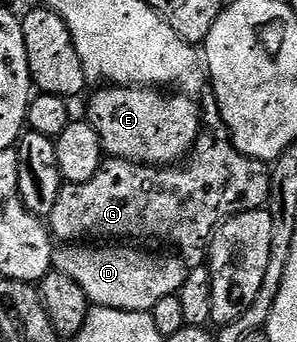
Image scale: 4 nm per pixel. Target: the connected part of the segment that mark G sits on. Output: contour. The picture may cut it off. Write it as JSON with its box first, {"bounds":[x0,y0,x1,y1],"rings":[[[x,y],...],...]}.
{"bounds":[46,136,272,254],"rings":[[[201,136],[197,140],[190,156],[179,167],[138,165],[134,161],[108,159],[101,164],[100,170],[94,175],[94,179],[90,179],[86,183],[78,183],[77,185],[65,184],[54,203],[54,211],[47,214],[46,217],[46,224],[53,238],[60,243],[144,243],[140,241],[153,241],[156,245],[169,245],[172,248],[169,250],[179,251],[181,254],[196,253],[199,249],[201,252],[207,246],[212,234],[215,233],[217,225],[227,221],[229,217],[236,217],[239,213],[263,210],[269,204],[272,192],[269,166],[263,161],[255,161],[252,157],[242,155],[232,146],[231,140],[221,137]]]}

